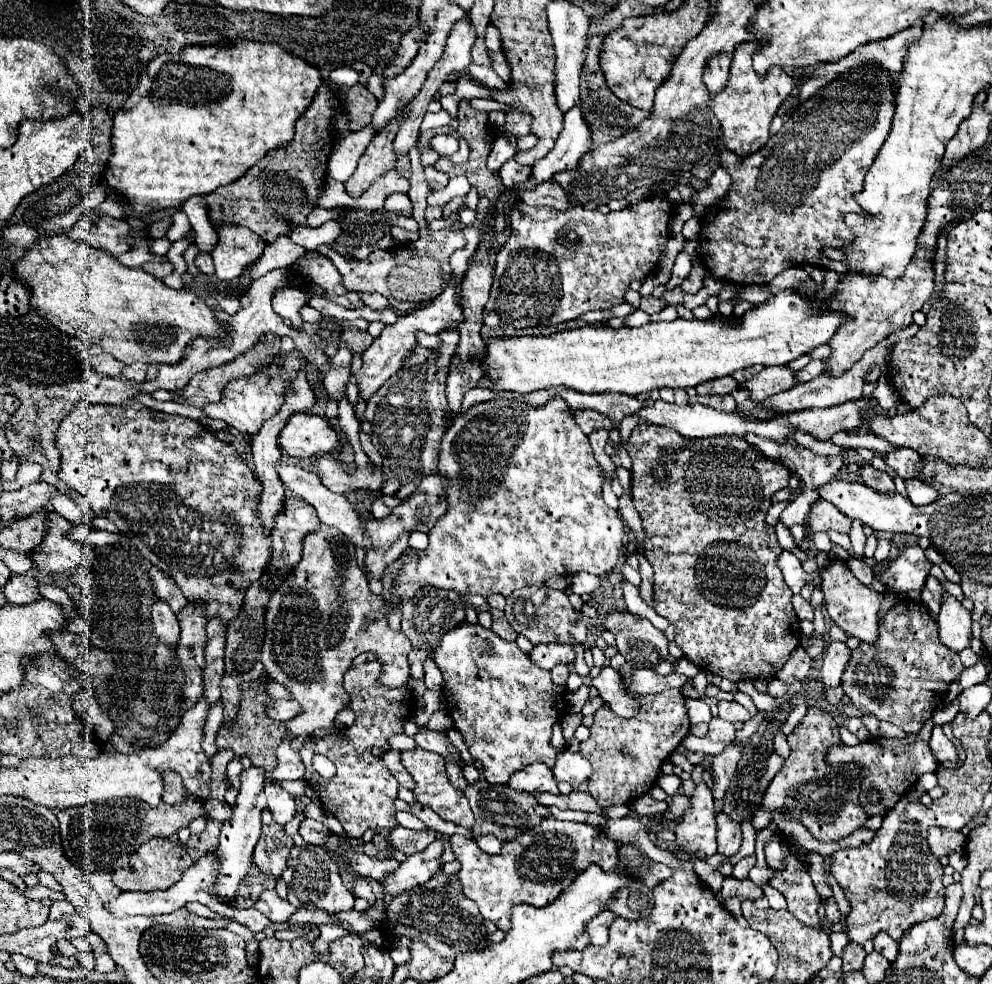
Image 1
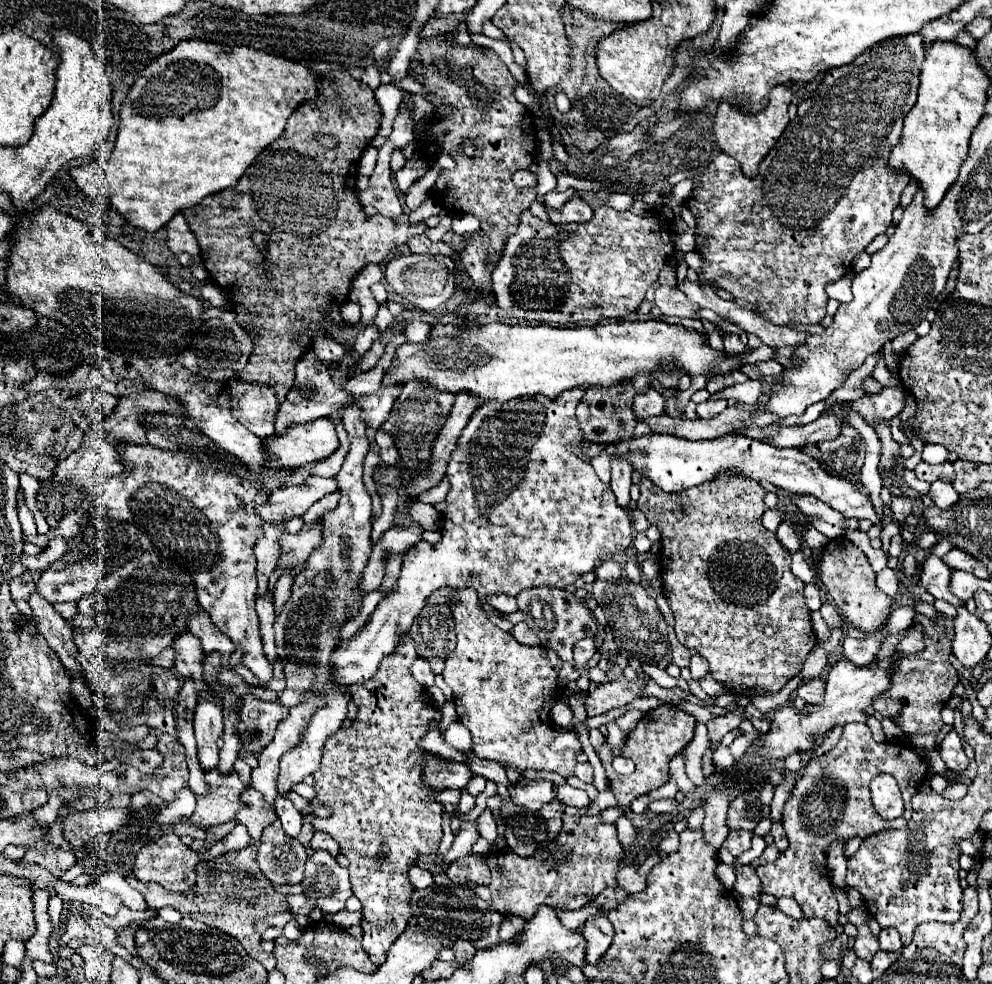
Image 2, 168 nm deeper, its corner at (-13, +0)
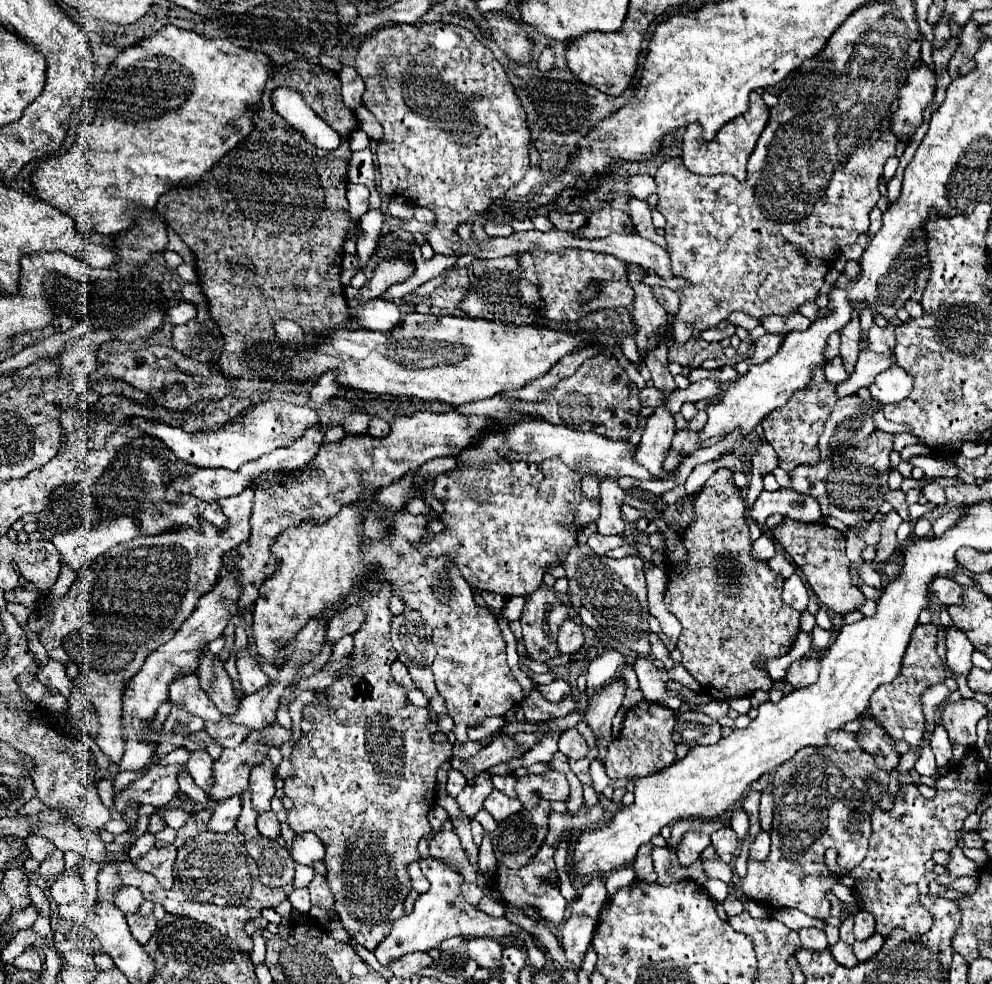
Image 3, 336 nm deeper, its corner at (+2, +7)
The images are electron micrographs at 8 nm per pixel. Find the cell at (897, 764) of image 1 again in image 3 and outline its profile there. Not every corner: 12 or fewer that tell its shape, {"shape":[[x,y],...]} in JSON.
{"shape":[[853,733],[801,749],[771,781],[771,851],[743,893],[829,917],[841,869],[867,855],[867,779]]}

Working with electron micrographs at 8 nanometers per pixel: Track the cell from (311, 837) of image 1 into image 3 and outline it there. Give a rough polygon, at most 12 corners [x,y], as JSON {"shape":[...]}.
{"shape":[[301,833],[293,839],[295,863],[313,867],[323,861],[317,835]]}

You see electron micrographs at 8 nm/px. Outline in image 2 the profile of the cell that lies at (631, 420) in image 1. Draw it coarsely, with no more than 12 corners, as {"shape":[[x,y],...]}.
{"shape":[[628,456],[612,458],[610,486],[616,502],[630,502],[632,466]]}

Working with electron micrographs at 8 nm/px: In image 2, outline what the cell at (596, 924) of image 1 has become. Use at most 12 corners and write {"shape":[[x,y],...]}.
{"shape":[[604,916],[588,918],[582,928],[588,940],[586,962],[596,964],[614,940]]}

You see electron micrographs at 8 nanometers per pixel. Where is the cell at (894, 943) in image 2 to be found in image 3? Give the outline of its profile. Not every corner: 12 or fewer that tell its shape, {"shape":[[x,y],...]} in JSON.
{"shape":[[859,909],[853,927],[855,939],[869,939],[875,917]]}

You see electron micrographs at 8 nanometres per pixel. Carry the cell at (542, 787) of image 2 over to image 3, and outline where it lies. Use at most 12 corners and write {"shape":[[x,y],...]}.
{"shape":[[493,791],[483,809],[497,821],[523,809],[517,799]]}

